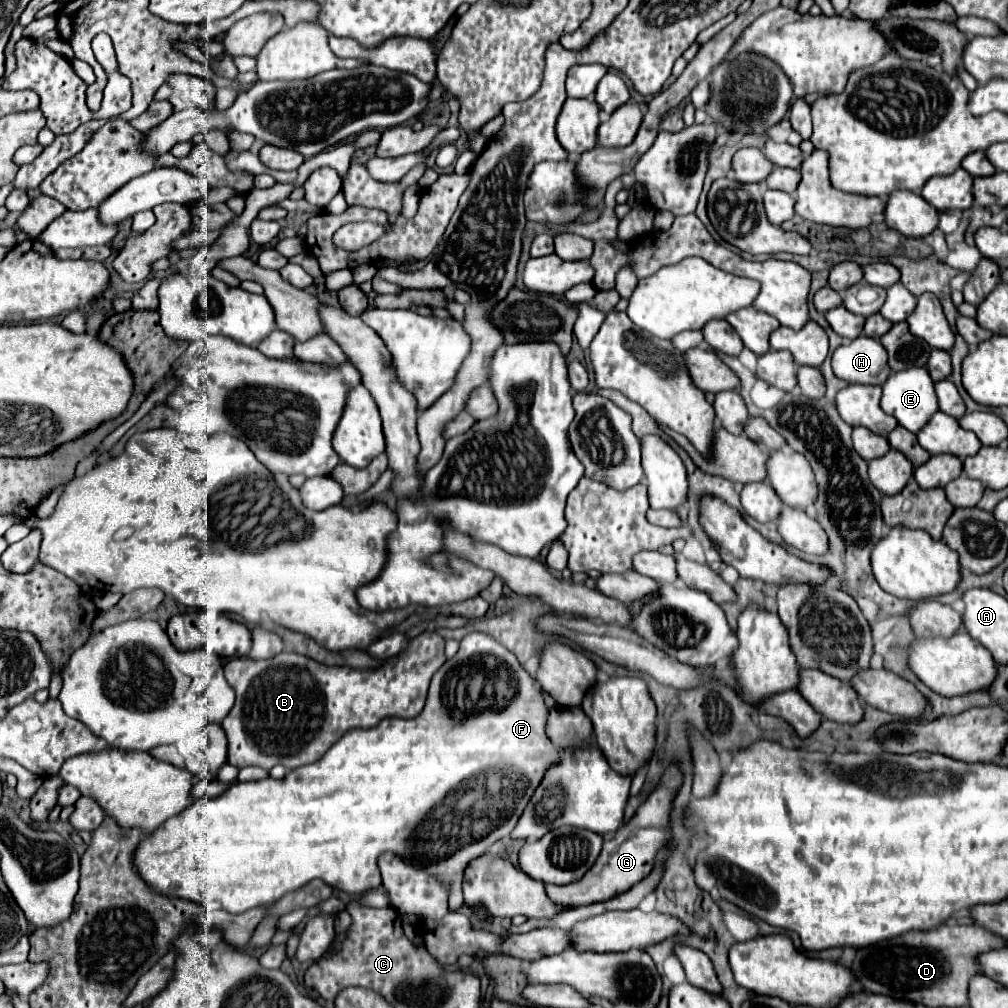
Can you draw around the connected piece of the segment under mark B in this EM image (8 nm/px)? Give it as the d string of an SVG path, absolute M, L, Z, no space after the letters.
M424 631L414 637L404 653L374 671L328 667L292 651L282 651L280 655L264 661L254 661L250 657L232 659L224 667L224 675L236 691L236 703L222 721L222 729L228 737L228 763L240 769L248 765L264 769L284 765L286 769L296 769L318 761L348 729L370 729L384 717L414 717L422 711L430 679L442 663L446 663L444 639L436 631Z

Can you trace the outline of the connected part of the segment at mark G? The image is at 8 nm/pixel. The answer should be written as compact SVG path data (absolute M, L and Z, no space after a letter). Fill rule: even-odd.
M670 765L658 787L650 793L650 797L638 807L636 815L624 823L616 835L604 843L604 849L600 857L596 859L594 867L580 879L568 885L546 885L546 893L554 903L560 903L564 907L580 907L580 905L592 905L598 901L608 901L624 891L628 891L632 885L642 881L650 871L654 869L656 855L658 851L670 841L672 831L670 831L670 813L672 813L672 801L682 785L682 771L676 765Z

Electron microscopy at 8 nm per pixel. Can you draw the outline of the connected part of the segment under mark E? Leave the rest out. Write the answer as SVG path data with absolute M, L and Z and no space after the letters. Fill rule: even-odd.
M910 367L890 375L888 381L882 385L882 409L888 415L896 417L904 429L918 433L938 411L938 399L934 393L934 381L930 379L930 373L924 367Z

